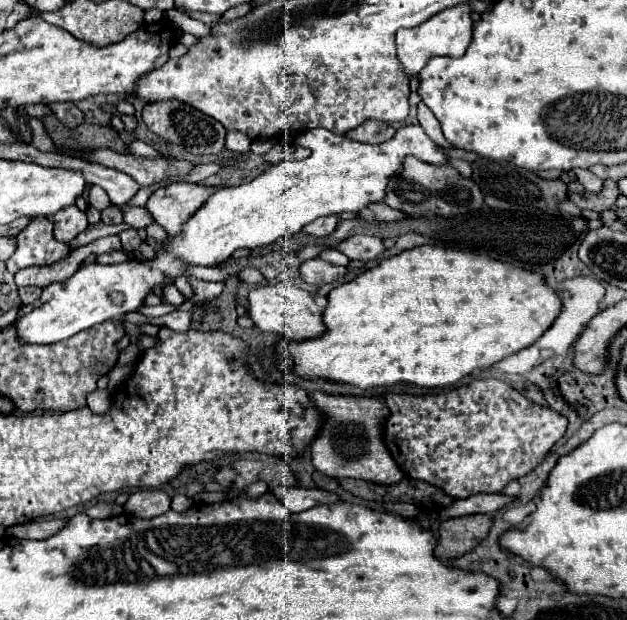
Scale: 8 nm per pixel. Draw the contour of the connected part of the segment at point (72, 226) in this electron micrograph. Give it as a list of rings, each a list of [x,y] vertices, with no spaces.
[[[76,204],[66,206],[64,210],[58,210],[52,218],[54,218],[54,236],[60,242],[70,242],[80,232],[84,232],[86,226],[88,226],[86,212],[78,210]]]

